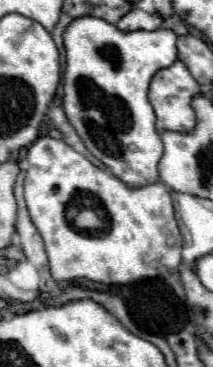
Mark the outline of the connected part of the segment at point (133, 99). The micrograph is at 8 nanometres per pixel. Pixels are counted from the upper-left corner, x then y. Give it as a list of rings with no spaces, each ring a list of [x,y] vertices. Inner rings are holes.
[[[80,16],[70,22],[64,32],[64,48],[66,48],[66,72],[64,72],[64,100],[62,108],[68,116],[68,122],[74,126],[84,146],[96,156],[104,166],[108,166],[114,176],[124,180],[128,186],[144,186],[158,182],[156,166],[160,162],[160,154],[164,150],[160,142],[160,134],[154,126],[156,114],[152,104],[148,102],[148,88],[152,76],[174,64],[176,60],[176,40],[178,36],[172,30],[134,30],[122,32],[114,24],[96,18],[96,16]]]

